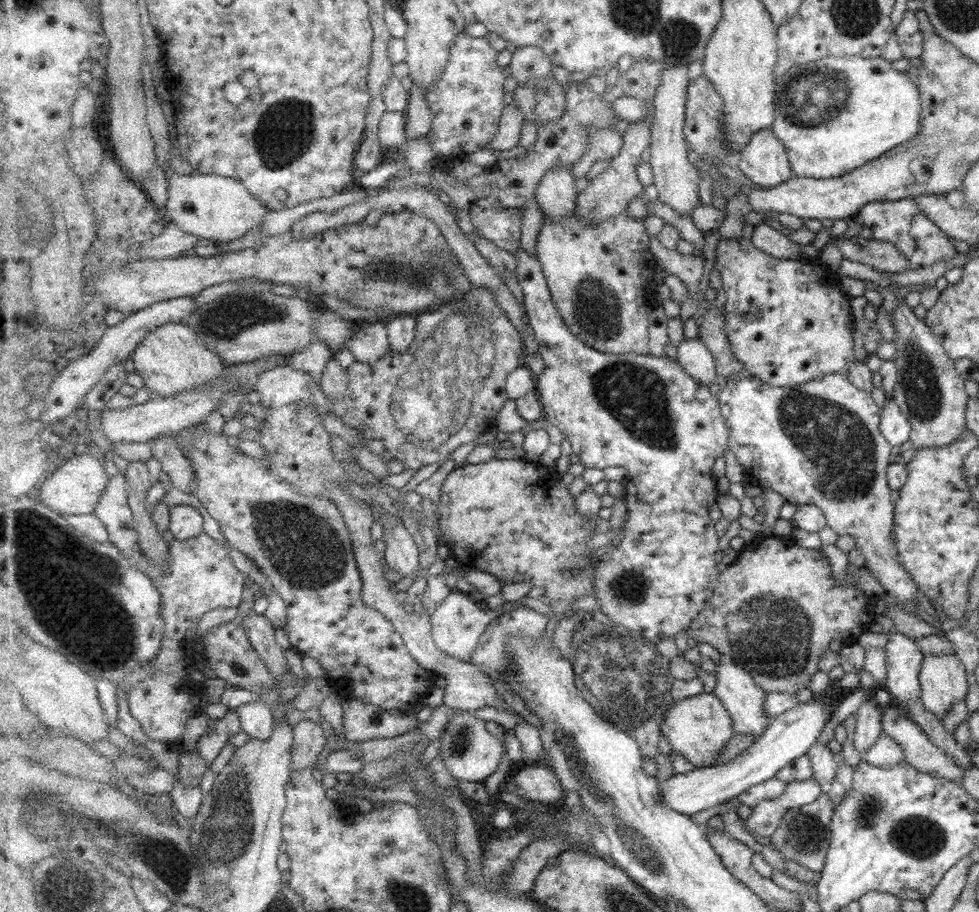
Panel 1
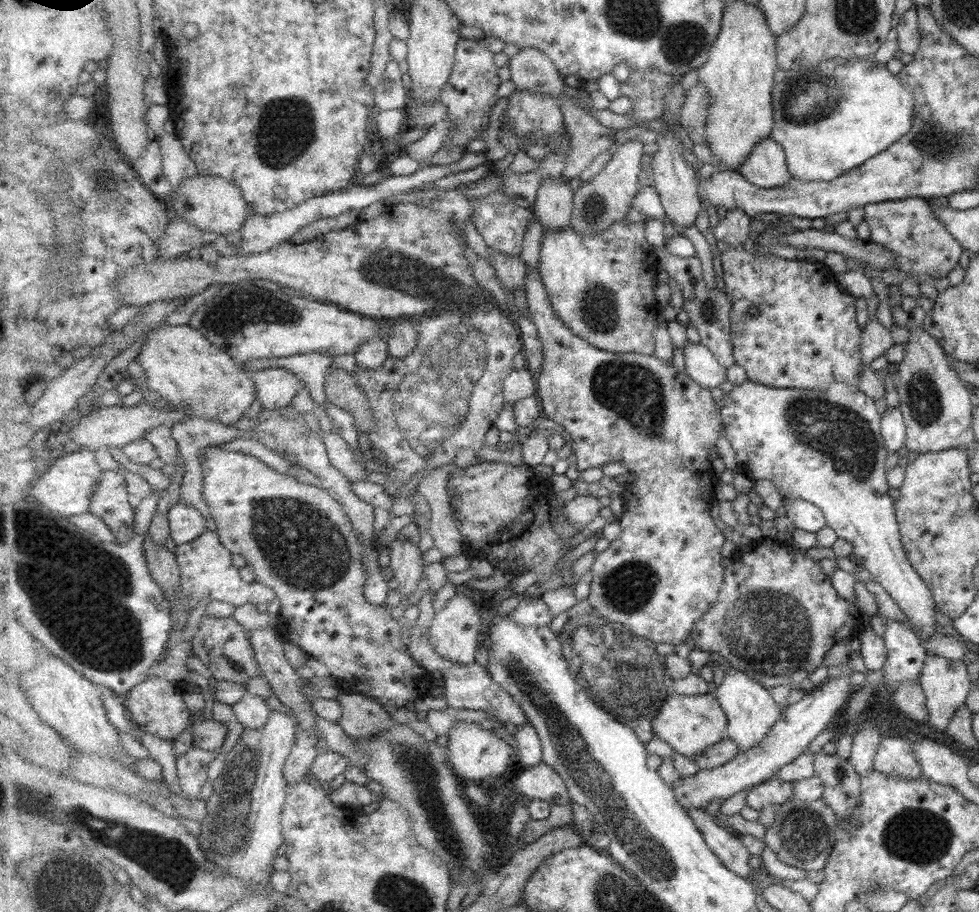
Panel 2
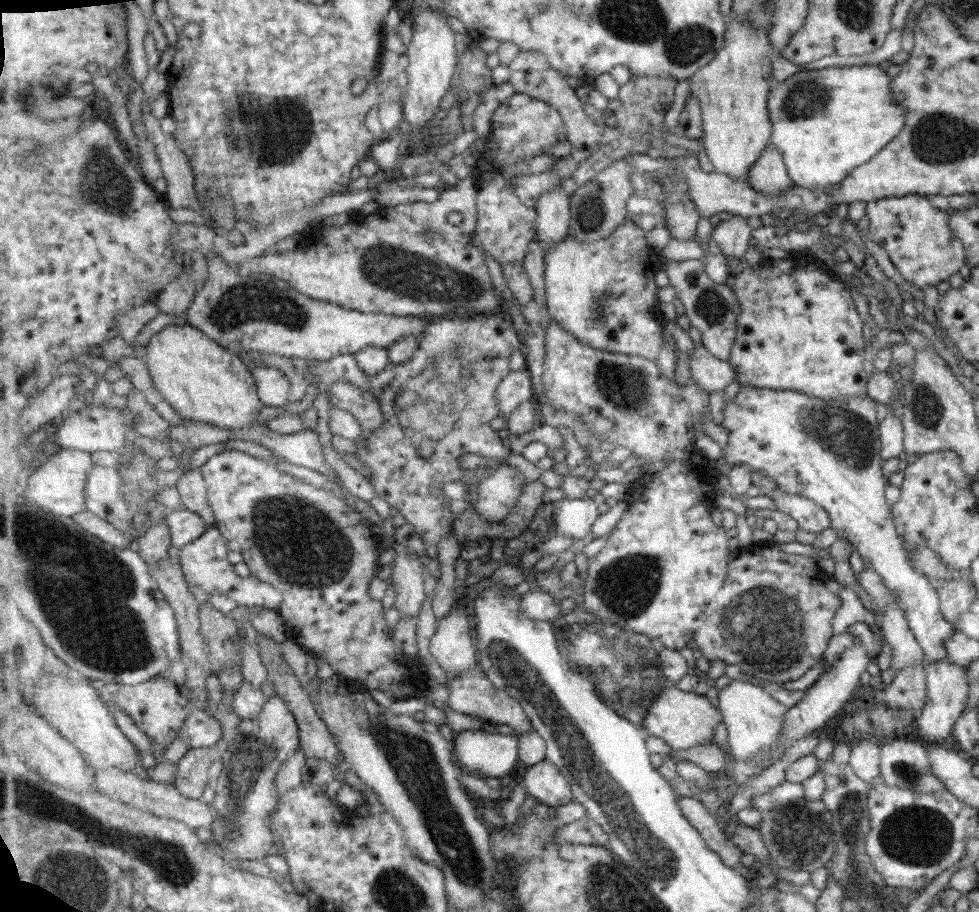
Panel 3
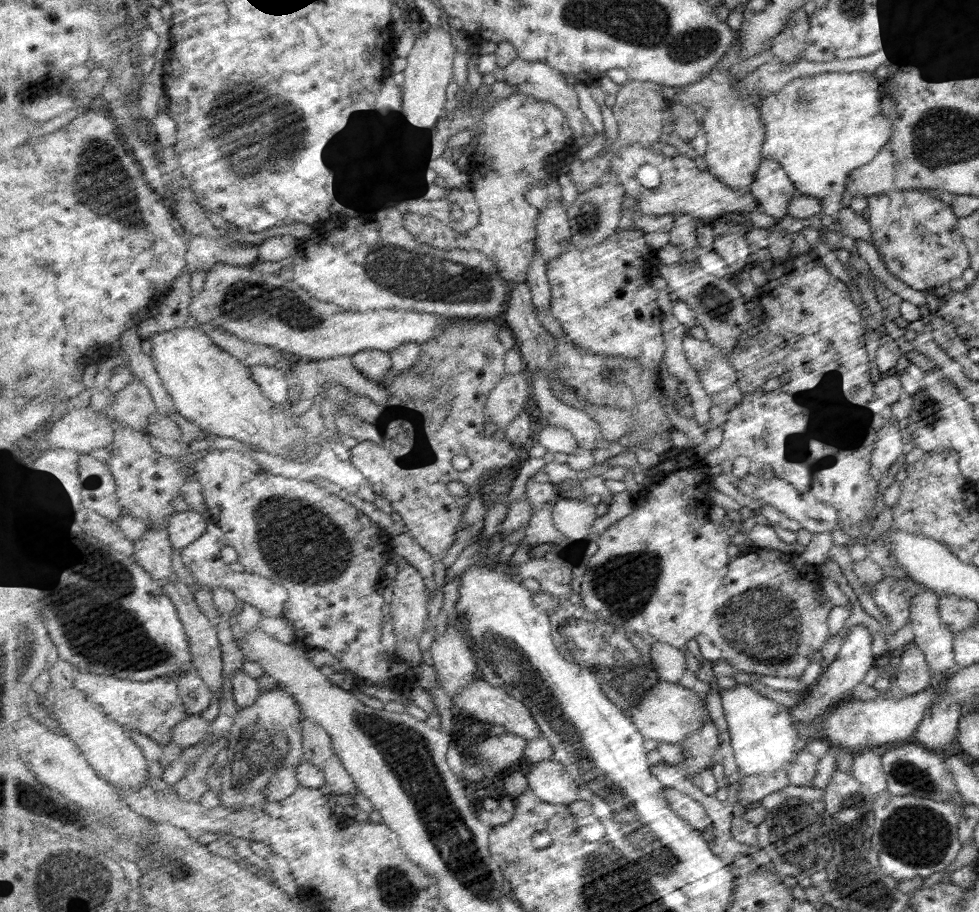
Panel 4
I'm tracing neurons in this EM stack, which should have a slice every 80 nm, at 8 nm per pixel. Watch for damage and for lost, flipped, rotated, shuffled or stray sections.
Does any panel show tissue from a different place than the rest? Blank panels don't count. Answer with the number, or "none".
none

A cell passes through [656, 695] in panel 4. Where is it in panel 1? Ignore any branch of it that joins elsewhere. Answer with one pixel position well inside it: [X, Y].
[701, 728]

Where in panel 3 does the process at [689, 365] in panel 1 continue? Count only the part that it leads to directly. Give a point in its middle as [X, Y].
[714, 375]

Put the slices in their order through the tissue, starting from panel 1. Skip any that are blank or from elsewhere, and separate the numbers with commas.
1, 2, 3, 4

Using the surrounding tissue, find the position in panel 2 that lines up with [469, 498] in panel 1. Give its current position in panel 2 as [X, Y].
[469, 498]

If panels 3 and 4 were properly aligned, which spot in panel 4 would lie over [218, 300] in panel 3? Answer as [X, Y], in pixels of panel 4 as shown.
[218, 300]

